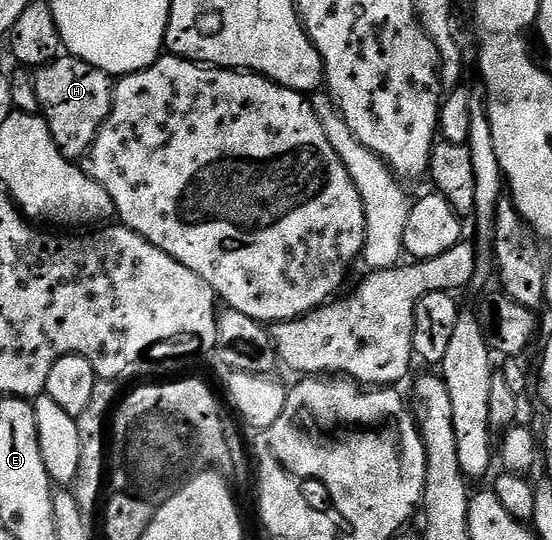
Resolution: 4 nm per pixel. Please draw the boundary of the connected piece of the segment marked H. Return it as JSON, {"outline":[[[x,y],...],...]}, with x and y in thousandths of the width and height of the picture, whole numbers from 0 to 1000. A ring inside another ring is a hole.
{"outline":[[[114,100],[60,135],[72,211],[94,241],[94,256],[125,296],[147,298],[174,263],[178,243],[207,193],[207,156],[194,133],[145,107]]]}

